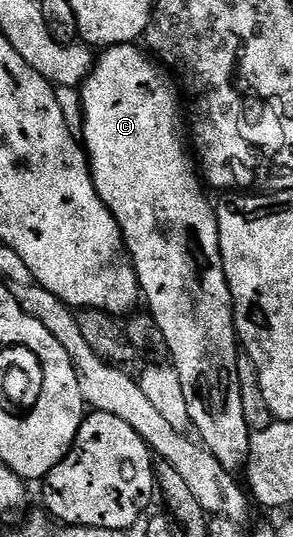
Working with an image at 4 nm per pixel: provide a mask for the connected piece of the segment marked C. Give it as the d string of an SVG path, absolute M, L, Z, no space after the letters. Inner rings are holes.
M139 44L110 45L101 53L104 54L102 54L101 57L99 54L99 56L95 58L92 71L88 74L88 78L84 81L82 86L82 100L84 103L84 132L82 134L82 144L87 152L88 160L92 167L92 181L96 185L96 190L102 199L102 203L106 203L106 207L114 215L114 219L122 231L124 245L128 248L129 257L132 258L132 266L136 268L136 278L140 284L140 292L143 300L145 302L148 300L148 306L146 306L147 312L157 321L162 329L162 333L166 337L170 361L176 370L178 379L181 380L182 392L186 395L186 407L190 407L192 425L194 429L200 432L200 434L198 434L199 440L210 451L210 455L214 455L214 459L218 459L218 463L222 463L222 467L236 471L239 470L239 465L241 468L241 466L247 462L248 438L250 436L250 430L242 415L242 391L238 387L238 363L236 362L238 356L238 338L236 335L236 321L232 318L232 296L230 295L230 287L226 283L224 260L220 254L216 211L213 202L208 202L208 197L204 194L206 185L202 180L201 174L198 172L197 162L194 160L193 154L186 144L185 134L184 137L180 134L180 121L182 125L182 97L178 92L177 82L173 80Z

